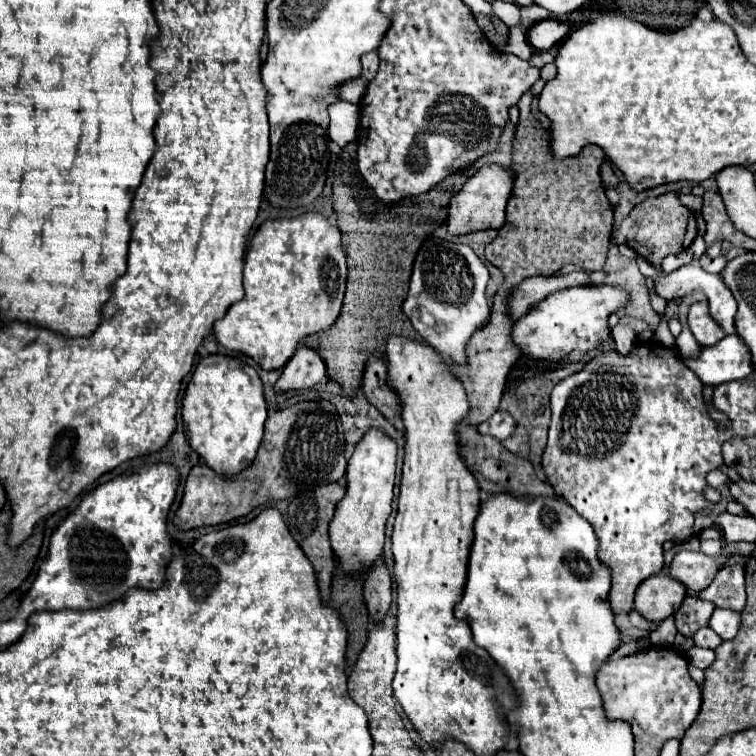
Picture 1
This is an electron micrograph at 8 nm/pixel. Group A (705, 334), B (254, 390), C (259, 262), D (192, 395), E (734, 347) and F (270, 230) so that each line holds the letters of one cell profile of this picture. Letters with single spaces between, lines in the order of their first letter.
A
B D
C F
E

